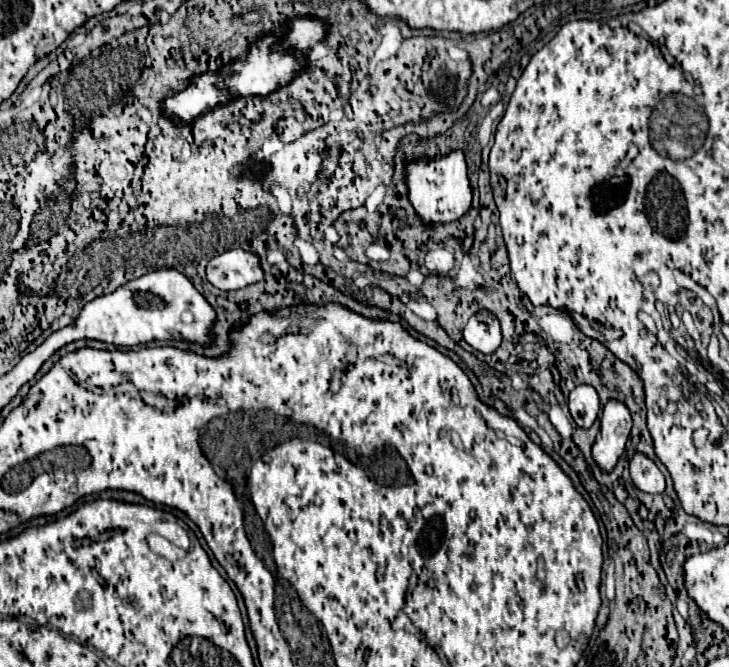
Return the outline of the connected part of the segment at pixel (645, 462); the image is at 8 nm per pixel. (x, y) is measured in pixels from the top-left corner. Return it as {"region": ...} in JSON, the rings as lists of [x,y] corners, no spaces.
{"region":[[[633,456],[629,462],[629,472],[631,472],[633,484],[641,492],[661,494],[665,490],[665,478],[649,456]]]}

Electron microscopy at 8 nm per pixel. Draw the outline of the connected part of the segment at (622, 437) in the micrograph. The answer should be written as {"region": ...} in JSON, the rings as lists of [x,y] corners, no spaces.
{"region":[[[609,400],[603,408],[601,430],[591,448],[595,464],[603,474],[611,474],[615,470],[617,460],[625,452],[625,442],[631,430],[631,414],[623,402]]]}

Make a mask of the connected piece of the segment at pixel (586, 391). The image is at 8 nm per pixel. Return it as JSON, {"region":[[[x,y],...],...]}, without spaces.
{"region":[[[581,384],[569,394],[569,412],[579,428],[591,428],[601,410],[599,396],[593,386]]]}

